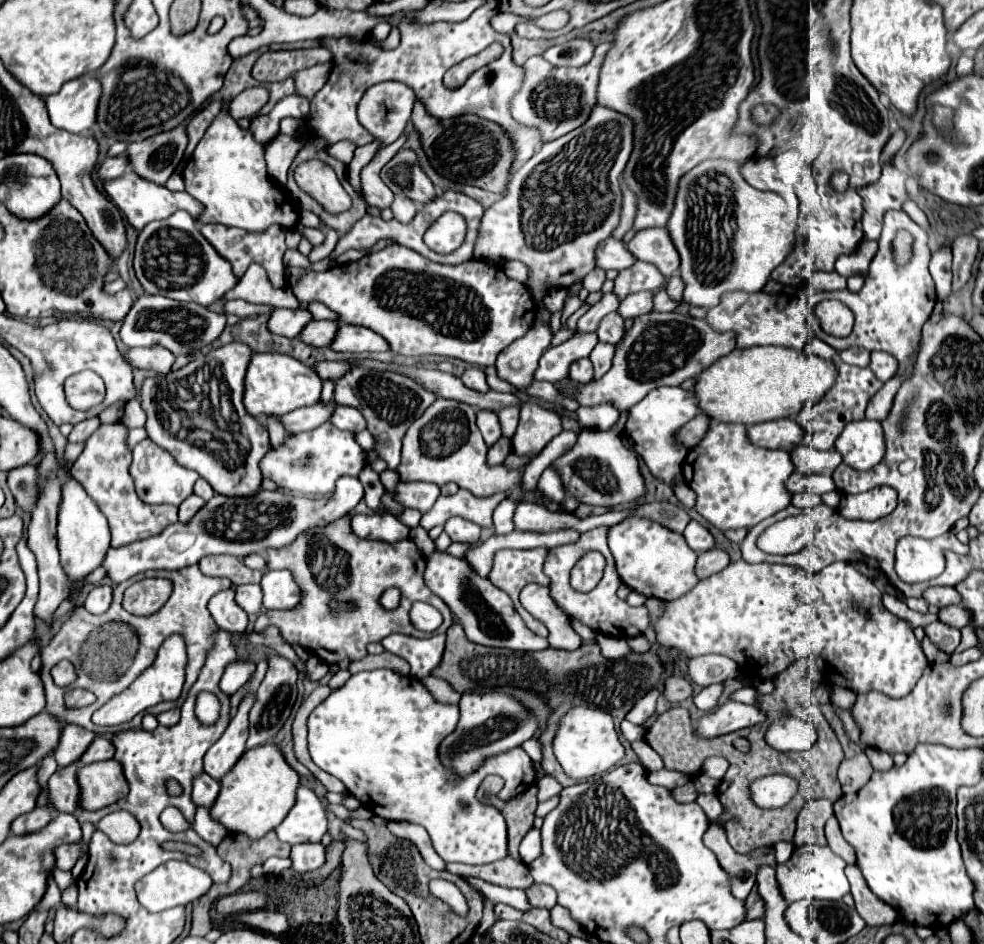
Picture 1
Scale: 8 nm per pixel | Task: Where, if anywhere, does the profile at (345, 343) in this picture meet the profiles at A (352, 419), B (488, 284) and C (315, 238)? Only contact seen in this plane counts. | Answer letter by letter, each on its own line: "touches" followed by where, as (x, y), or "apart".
A: apart
B: touches (370, 329)
C: apart

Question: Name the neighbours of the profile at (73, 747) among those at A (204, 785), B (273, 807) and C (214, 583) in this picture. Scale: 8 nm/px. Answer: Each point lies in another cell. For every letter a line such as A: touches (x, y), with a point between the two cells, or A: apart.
A: apart
B: apart
C: touches (82, 726)

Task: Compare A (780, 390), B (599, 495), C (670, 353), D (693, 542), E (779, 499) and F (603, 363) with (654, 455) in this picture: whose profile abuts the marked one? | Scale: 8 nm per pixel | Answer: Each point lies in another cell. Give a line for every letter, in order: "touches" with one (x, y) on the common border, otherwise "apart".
A: touches (695, 400)
B: touches (625, 440)
C: touches (649, 392)
D: apart
E: touches (685, 461)
F: apart

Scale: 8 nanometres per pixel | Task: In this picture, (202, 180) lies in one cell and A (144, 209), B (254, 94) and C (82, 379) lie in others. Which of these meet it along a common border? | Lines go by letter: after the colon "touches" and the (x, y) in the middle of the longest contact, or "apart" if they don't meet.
A: touches (194, 201)
B: touches (230, 112)
C: apart

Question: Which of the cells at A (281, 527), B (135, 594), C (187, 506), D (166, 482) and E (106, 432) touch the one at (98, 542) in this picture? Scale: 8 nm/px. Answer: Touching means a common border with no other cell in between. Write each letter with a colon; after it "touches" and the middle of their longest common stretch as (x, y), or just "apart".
A: touches (104, 556)
B: apart
C: apart
D: apart
E: touches (97, 506)

